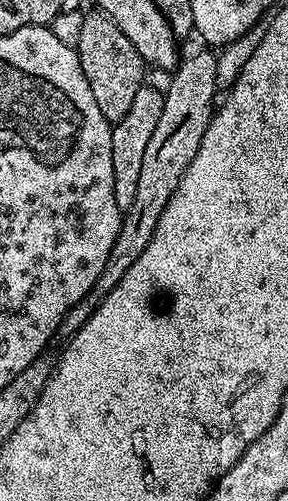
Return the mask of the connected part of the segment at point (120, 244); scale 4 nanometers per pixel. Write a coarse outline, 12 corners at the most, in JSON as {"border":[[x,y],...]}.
{"border":[[218,56],[170,74],[105,271],[59,324],[70,338],[149,247],[217,108]]}

